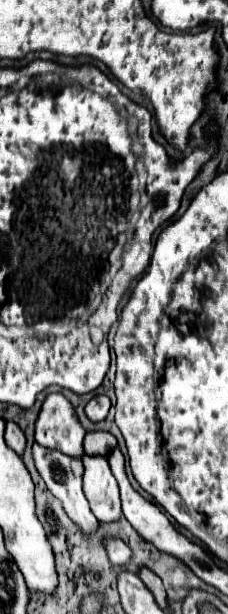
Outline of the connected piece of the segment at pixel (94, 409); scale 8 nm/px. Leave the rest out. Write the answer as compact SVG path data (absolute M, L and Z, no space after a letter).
M98 394L94 396L88 404L86 404L86 416L92 420L92 422L100 422L108 416L108 410L110 410L110 398L104 396L104 394Z

